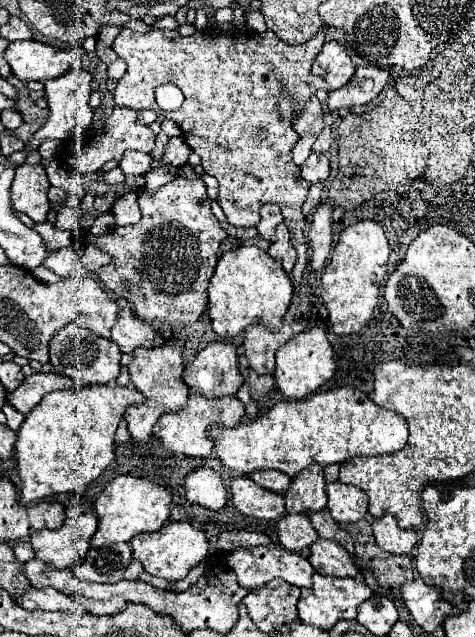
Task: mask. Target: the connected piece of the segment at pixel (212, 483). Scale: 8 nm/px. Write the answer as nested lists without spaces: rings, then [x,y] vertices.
[[[195,469],[185,477],[185,497],[209,511],[221,511],[227,505],[227,489],[213,469]]]

